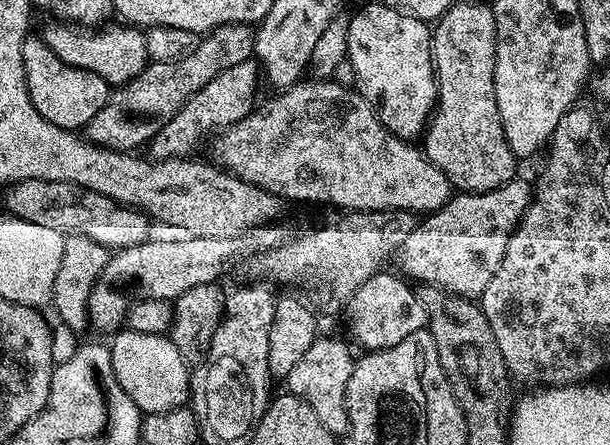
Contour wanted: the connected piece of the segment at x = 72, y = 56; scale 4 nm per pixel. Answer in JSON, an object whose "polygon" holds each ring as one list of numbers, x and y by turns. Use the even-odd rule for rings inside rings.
{"polygon":[[50,22,40,32,41,38,48,47,68,66,76,66,88,70,92,74,100,74,111,86,127,84,145,69,150,55,146,49,146,37,137,27,125,23,107,23,97,30,86,26,71,26,66,22]]}

